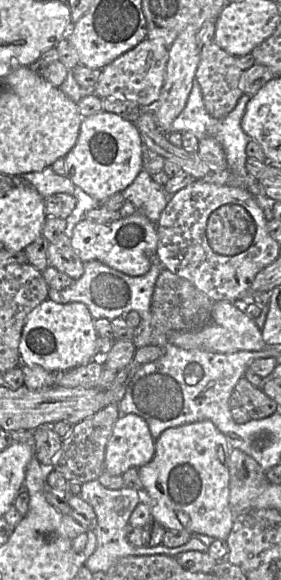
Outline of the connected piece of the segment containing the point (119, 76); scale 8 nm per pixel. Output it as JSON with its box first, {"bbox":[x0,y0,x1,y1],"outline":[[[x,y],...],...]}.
{"bbox":[95,38,169,107],"outline":[[[145,38],[102,69],[95,86],[100,98],[115,97],[137,103],[140,107],[156,103],[164,85],[169,47],[164,42]]]}

